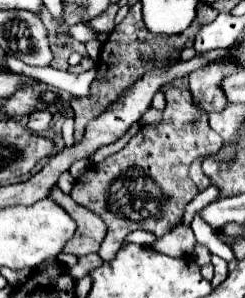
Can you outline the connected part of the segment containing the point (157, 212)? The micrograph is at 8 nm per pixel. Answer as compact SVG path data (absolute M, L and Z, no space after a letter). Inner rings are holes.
M171 86L165 91L165 99L167 103L159 123L143 125L125 149L91 165L71 191L73 201L101 215L107 225L107 235L99 249L103 261L111 261L117 255L117 249L131 231L143 229L161 237L175 229L183 221L185 205L197 195L195 183L189 179L189 165L197 157L217 153L223 145L221 135L207 125L207 119L201 119L193 127L197 109L189 90Z

